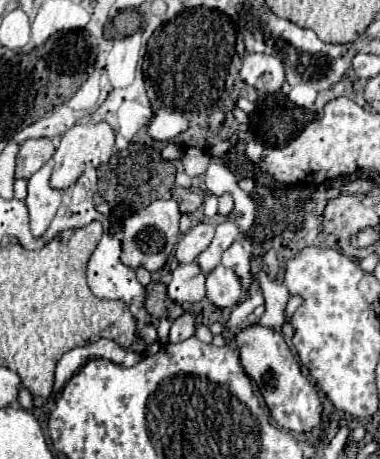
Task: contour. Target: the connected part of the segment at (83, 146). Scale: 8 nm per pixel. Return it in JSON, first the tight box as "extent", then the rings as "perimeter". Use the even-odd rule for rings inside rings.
{"extent":[51,122,115,190],"perimeter":[[[97,122],[97,124],[85,124],[85,126],[73,126],[69,128],[63,136],[61,142],[53,154],[55,166],[51,174],[51,186],[57,190],[65,190],[77,182],[77,178],[83,174],[87,166],[99,166],[107,164],[115,146],[115,132],[107,122]]]}

